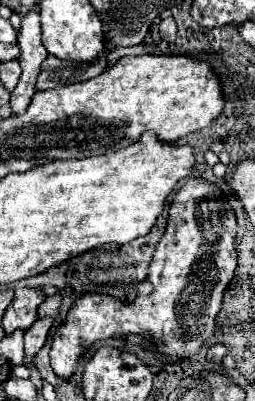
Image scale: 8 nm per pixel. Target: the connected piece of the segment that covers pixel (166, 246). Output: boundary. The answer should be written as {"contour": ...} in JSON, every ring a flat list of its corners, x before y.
{"contour":[[187,198,183,204,171,204,169,208,169,224,161,238,161,242,155,248,153,262,149,266,149,282,153,284,153,292,149,296,139,296,133,304,117,302,111,296,101,294,85,294,75,300,71,306,65,324,61,324,53,338,51,348,51,368,55,374,63,380,69,380,75,370,79,358,85,354,89,346,93,346,99,340,115,338,115,336,129,336,139,334,151,344,157,346,157,350,165,356,171,356,173,360,187,360,191,356,197,356,199,350,205,344,205,338,213,336,215,332,215,318,221,310,223,292,227,290,233,272,237,268,237,250,235,250,235,232,237,232,237,218,233,210,229,208,227,198,203,198,193,200]]}

